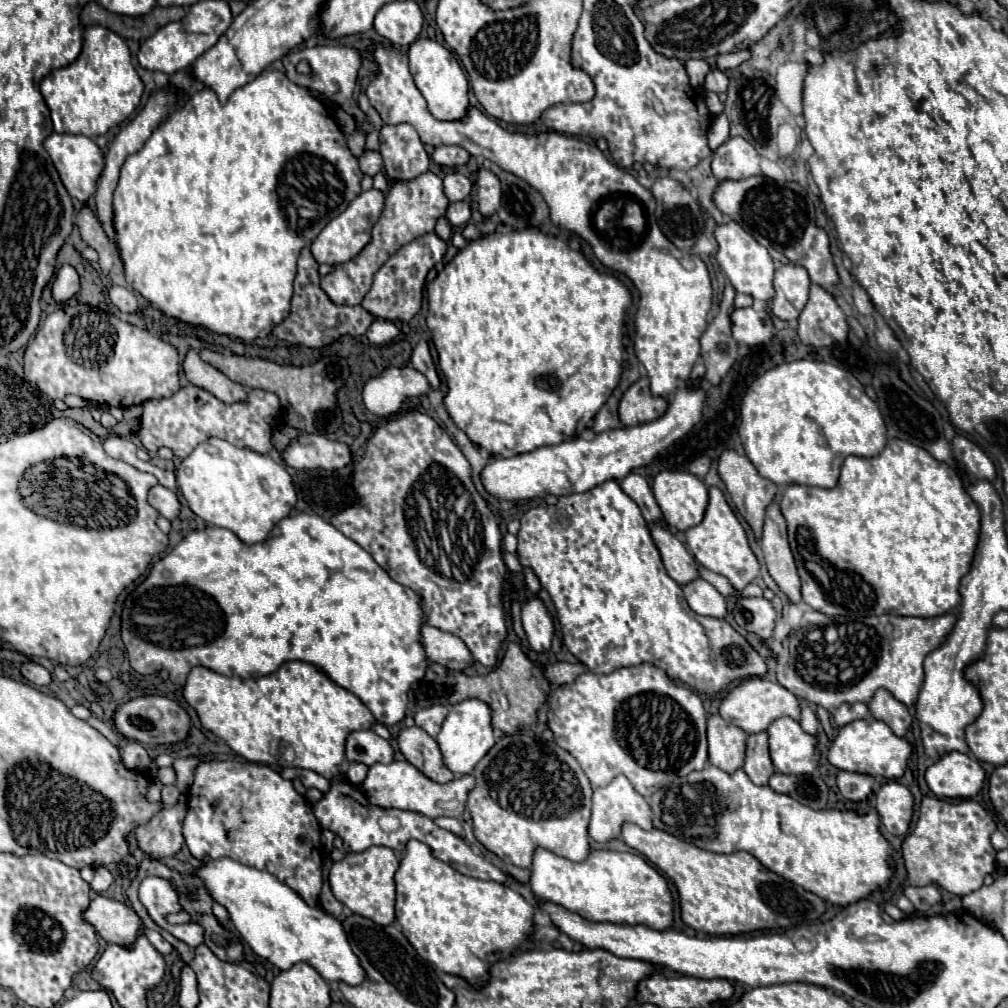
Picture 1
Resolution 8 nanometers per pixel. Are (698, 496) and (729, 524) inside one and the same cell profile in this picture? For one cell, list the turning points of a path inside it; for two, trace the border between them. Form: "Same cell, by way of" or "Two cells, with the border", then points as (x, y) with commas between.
Two cells, with the border (681, 535), (688, 528), (693, 528), (702, 522), (708, 507), (708, 487)

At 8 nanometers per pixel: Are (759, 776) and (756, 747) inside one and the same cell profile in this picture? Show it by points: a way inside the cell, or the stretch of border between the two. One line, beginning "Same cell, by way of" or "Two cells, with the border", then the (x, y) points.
Same cell, by way of (758, 762)

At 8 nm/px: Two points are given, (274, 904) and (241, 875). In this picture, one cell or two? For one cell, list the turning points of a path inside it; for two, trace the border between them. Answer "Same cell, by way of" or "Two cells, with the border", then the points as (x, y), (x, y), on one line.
Same cell, by way of (274, 902)

